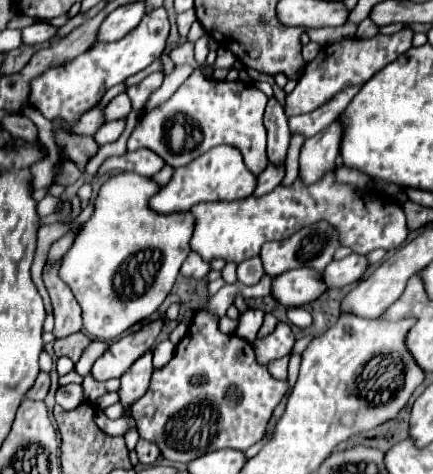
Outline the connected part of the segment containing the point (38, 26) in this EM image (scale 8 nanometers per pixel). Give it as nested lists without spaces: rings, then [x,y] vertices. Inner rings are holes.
[[[35,23],[21,31],[21,39],[25,45],[41,45],[41,43],[47,43],[55,33],[57,33],[55,27],[45,23]]]

